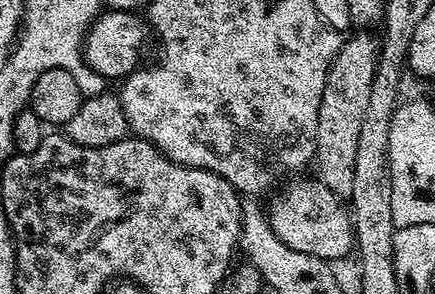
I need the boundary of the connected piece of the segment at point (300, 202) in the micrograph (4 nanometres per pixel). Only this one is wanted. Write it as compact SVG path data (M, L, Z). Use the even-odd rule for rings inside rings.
M292 179L274 197L276 200L272 202L271 212L269 211L274 234L285 246L299 250L302 254L315 255L328 262L335 262L342 256L352 255L356 247L355 232L352 228L352 217L344 201L335 196L333 190L329 190L329 186L325 186L319 179L303 179ZM343 204L345 209L343 209Z

